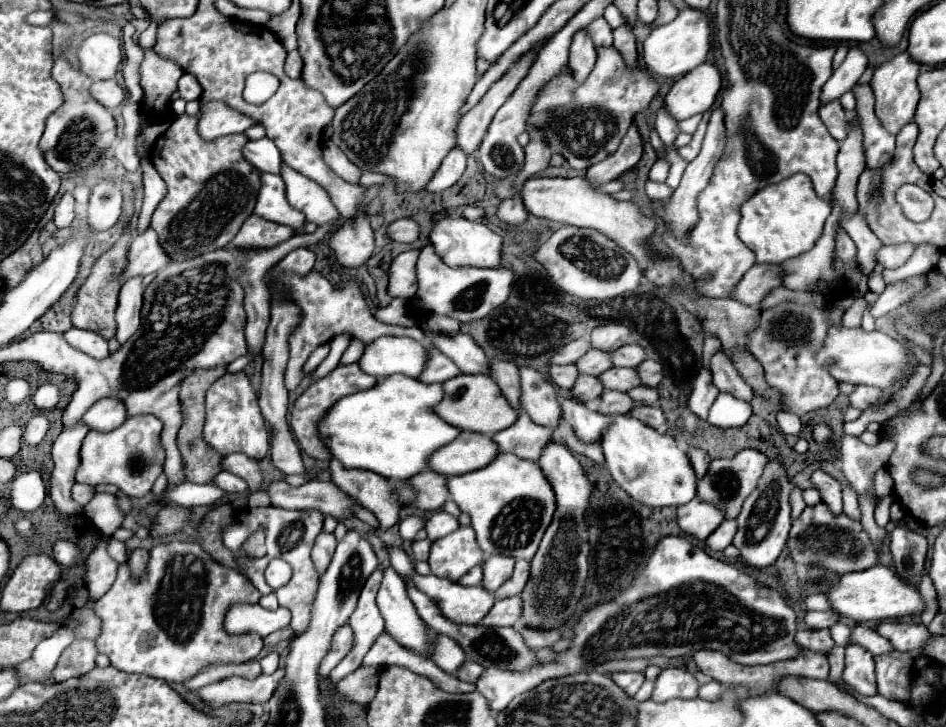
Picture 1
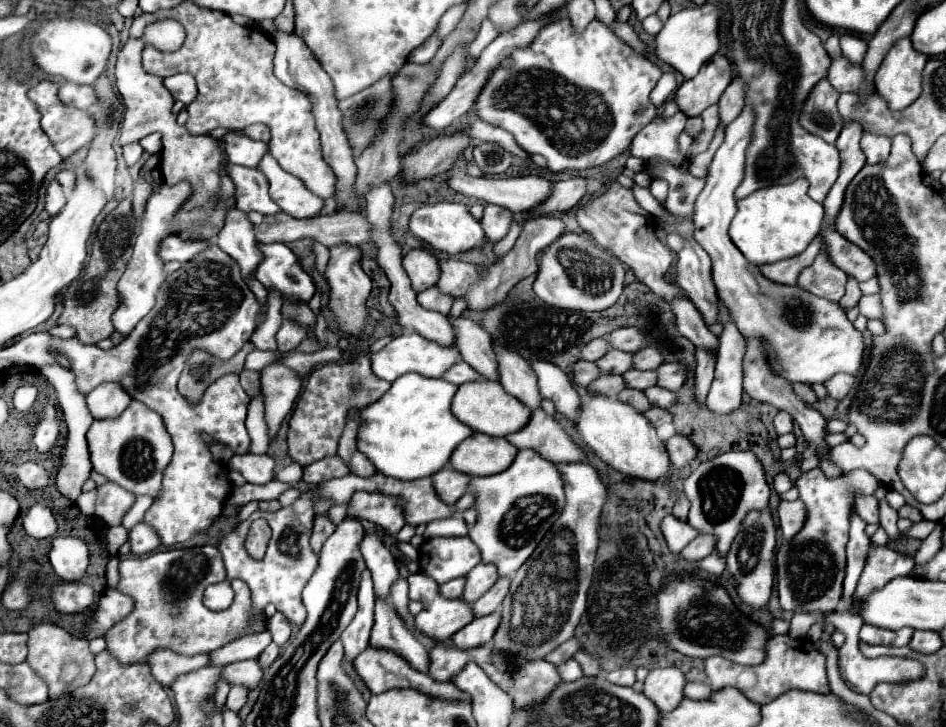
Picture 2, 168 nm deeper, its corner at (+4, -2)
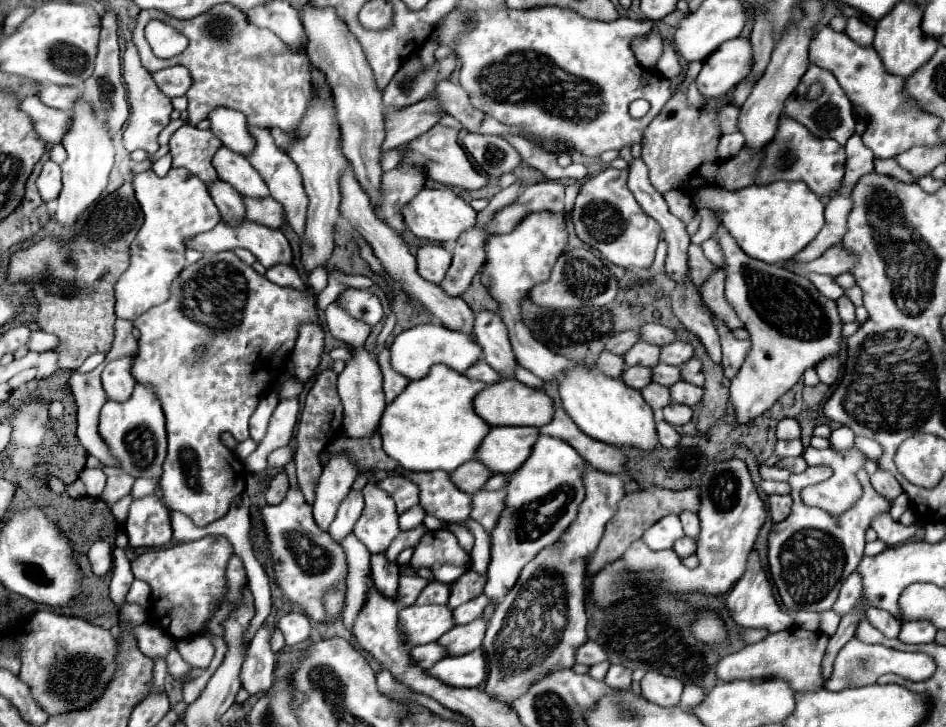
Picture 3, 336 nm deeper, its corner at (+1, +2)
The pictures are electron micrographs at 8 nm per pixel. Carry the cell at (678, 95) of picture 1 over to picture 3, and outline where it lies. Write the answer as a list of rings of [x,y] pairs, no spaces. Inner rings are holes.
[[[737,37],[729,43],[723,43],[709,59],[703,61],[703,69],[697,75],[697,89],[705,99],[717,99],[727,95],[753,65],[749,39]]]

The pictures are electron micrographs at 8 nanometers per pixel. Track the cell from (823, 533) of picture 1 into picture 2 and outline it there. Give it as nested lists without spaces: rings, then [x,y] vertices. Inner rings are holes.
[[[800,499],[796,501],[780,501],[778,505],[778,517],[780,517],[780,531],[784,537],[794,537],[806,519],[806,507]]]

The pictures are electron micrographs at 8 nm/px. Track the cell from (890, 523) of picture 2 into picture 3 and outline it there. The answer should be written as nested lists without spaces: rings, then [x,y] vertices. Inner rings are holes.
[[[877,469],[875,475],[871,475],[871,485],[879,495],[883,495],[889,501],[893,501],[895,497],[899,497],[903,493],[897,479],[893,479],[893,475],[889,475],[889,473],[881,471],[881,469]]]

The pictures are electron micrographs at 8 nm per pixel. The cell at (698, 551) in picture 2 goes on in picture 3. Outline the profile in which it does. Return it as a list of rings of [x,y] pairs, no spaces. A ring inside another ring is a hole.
[[[683,537],[683,539],[679,539],[679,541],[673,545],[673,551],[675,551],[681,559],[685,559],[685,557],[689,557],[689,555],[693,555],[693,553],[697,551],[697,543],[695,543],[691,537]]]

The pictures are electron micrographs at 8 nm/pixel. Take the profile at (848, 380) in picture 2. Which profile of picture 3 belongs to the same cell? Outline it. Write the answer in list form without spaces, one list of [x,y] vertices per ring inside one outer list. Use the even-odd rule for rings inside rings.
[[[835,357],[835,359],[825,359],[825,363],[819,363],[819,365],[815,367],[815,371],[817,371],[817,375],[821,377],[821,383],[825,383],[825,385],[835,385],[837,379],[839,379],[841,363],[839,363],[837,357]]]

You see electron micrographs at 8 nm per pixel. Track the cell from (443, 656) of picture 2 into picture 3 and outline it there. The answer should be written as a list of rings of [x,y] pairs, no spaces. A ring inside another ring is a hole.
[[[427,643],[425,647],[413,647],[413,649],[411,649],[411,655],[413,655],[413,659],[415,659],[417,665],[429,669],[429,667],[433,667],[437,661],[445,659],[449,653],[447,653],[447,649],[445,649],[443,645],[439,645],[439,643]]]

